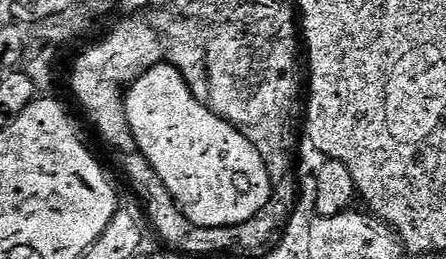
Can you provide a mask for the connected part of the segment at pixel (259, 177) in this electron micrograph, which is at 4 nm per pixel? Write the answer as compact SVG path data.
M160 64L146 69L144 73L141 79L138 77L128 87L125 94L125 119L129 121L129 129L133 131L133 140L138 150L153 165L153 170L161 177L161 183L171 192L174 203L185 211L190 223L194 227L220 230L241 226L264 214L275 198L275 193L274 175L263 155L246 140L237 127L213 113L198 95L197 99L189 91L190 83L175 67Z

